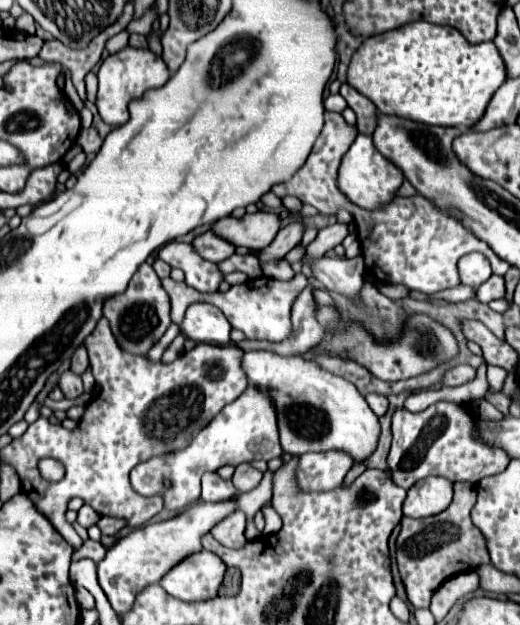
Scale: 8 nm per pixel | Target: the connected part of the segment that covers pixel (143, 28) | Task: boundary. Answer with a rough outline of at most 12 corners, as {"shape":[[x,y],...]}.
{"shape":[[148,16],[130,22],[126,30],[150,36],[152,20]]}

